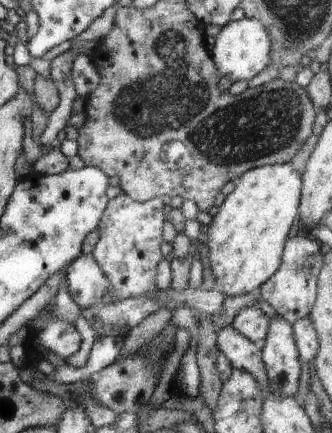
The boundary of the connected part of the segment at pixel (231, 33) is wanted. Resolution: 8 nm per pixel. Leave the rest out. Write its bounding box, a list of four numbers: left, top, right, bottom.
[211,17,271,83]

